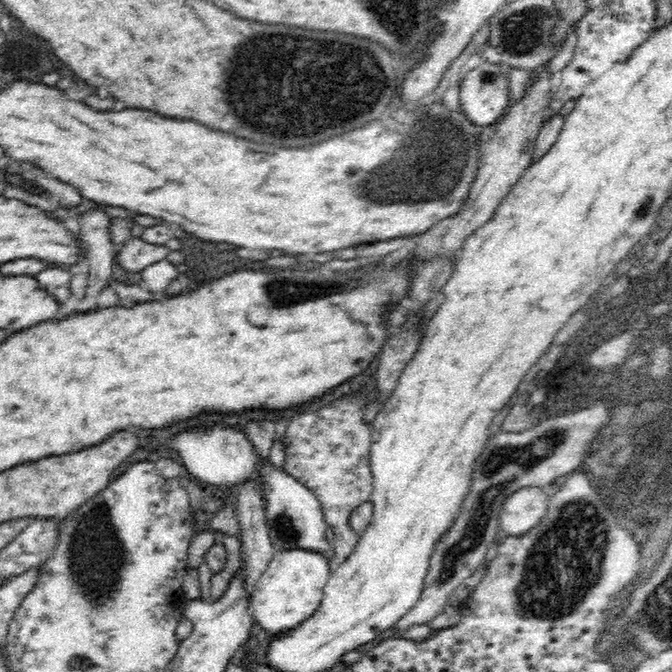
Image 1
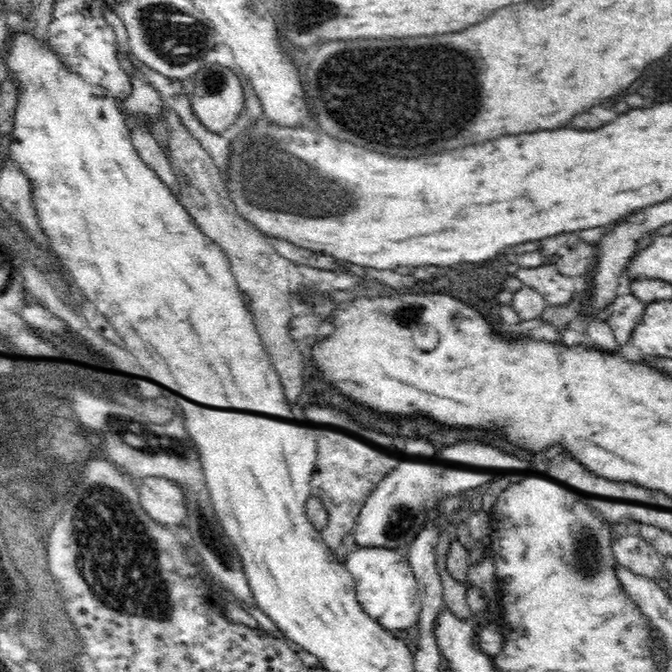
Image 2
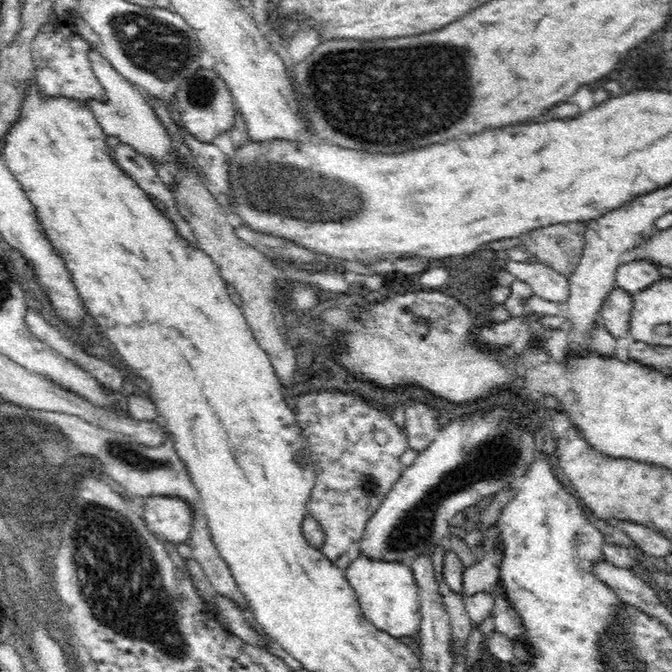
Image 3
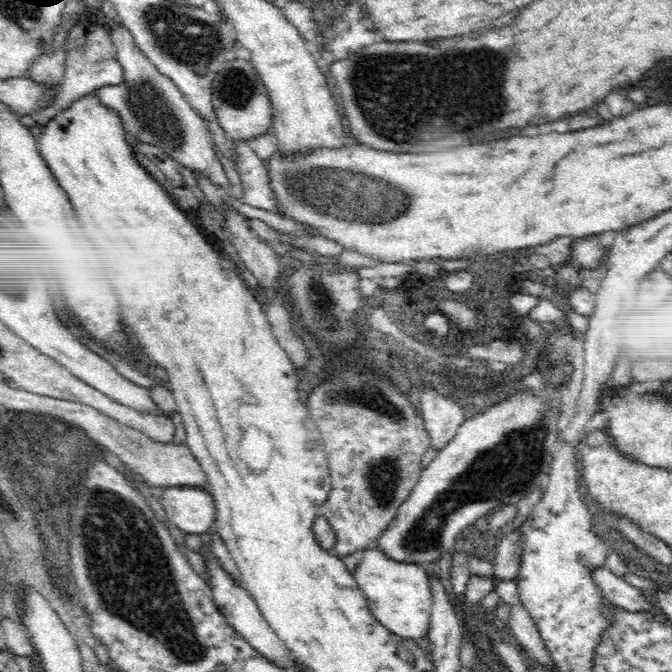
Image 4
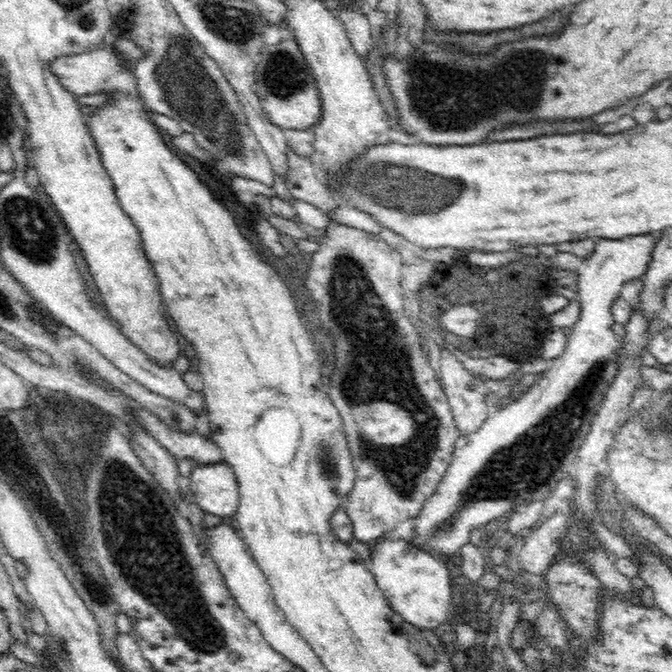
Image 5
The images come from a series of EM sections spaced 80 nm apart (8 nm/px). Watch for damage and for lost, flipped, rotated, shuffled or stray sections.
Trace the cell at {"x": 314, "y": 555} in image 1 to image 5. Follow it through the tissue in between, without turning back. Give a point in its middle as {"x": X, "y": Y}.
{"x": 418, "y": 586}

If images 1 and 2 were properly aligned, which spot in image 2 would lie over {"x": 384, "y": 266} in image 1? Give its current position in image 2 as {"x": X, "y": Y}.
{"x": 297, "y": 274}

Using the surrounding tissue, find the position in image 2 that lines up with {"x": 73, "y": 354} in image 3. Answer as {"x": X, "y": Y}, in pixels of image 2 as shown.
{"x": 84, "y": 350}

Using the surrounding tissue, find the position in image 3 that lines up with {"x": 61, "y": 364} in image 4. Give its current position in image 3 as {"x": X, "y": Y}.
{"x": 49, "y": 379}

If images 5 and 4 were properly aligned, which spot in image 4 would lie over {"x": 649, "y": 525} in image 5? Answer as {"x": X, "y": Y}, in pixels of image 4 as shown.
{"x": 636, "y": 524}

